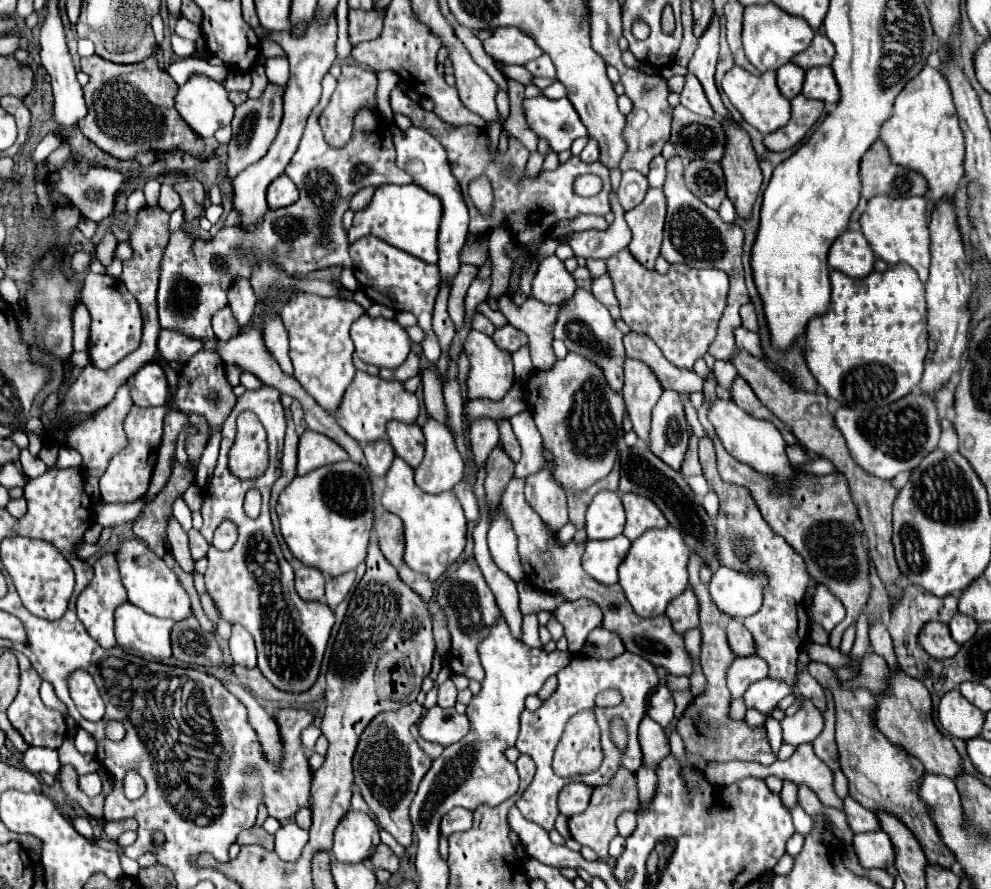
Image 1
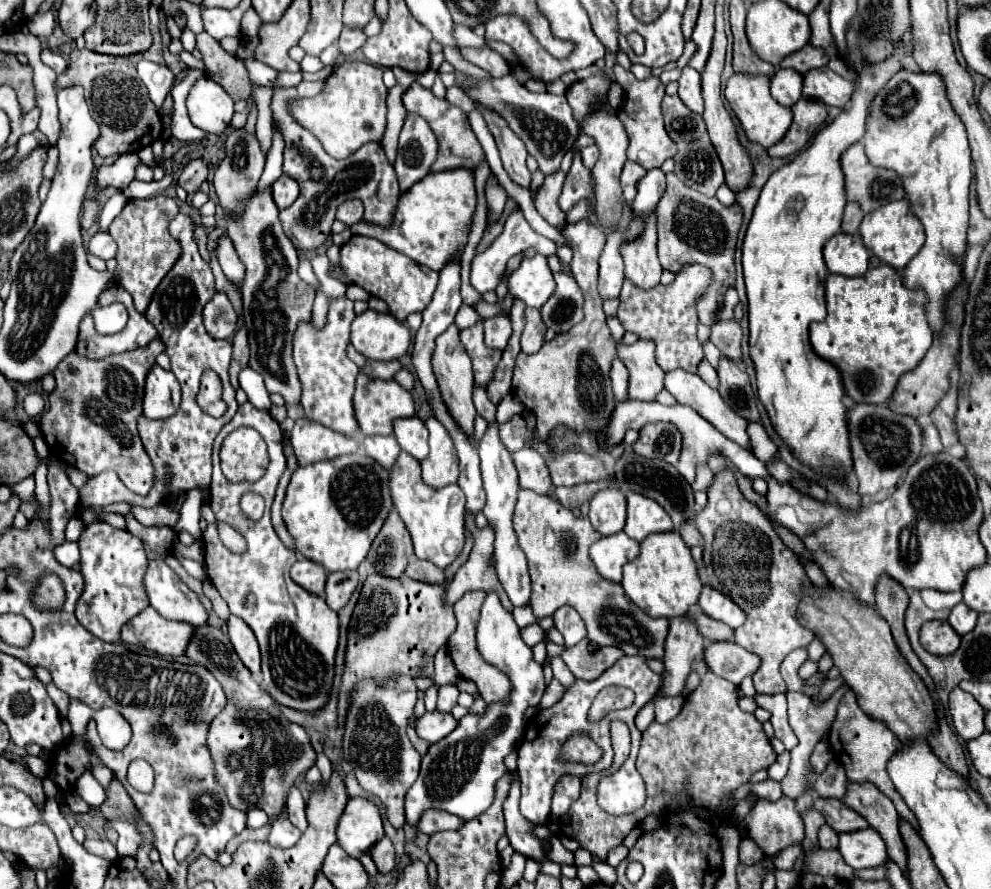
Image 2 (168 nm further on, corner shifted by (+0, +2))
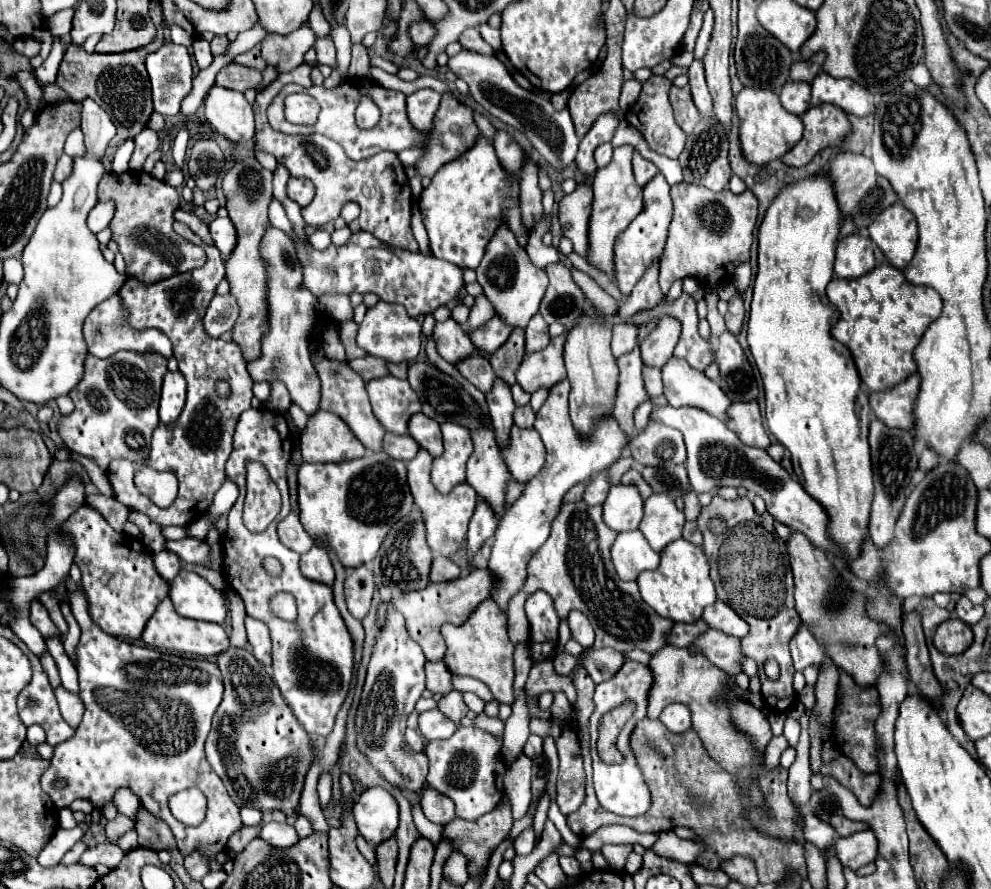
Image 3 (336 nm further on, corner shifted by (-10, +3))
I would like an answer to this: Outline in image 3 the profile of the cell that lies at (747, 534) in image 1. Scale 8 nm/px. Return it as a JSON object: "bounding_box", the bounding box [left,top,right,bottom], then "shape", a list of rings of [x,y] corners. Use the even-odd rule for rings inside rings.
{"bounding_box":[698,497,802,711],"shape":[[[712,497],[712,503],[698,517],[698,527],[704,535],[704,553],[710,561],[710,577],[716,585],[718,599],[730,605],[750,625],[750,633],[742,639],[742,653],[758,663],[762,697],[770,709],[786,711],[794,701],[794,665],[788,645],[802,623],[798,613],[794,613],[794,581],[786,543],[774,533],[774,519],[768,513],[756,513],[748,497],[734,501]],[[712,517],[720,517],[726,523],[722,533],[714,533],[708,527]],[[768,659],[778,661],[778,679],[766,677],[764,663]]]}

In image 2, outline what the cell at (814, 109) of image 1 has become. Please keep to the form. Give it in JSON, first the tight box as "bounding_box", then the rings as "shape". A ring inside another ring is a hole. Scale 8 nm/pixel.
{"bounding_box":[768,98,828,158],"shape":[[[800,98],[792,106],[792,112],[794,112],[794,120],[790,130],[778,144],[768,148],[768,154],[772,158],[784,158],[802,150],[808,144],[808,140],[818,132],[820,124],[828,118],[828,110],[822,102],[814,102],[806,98]]]}

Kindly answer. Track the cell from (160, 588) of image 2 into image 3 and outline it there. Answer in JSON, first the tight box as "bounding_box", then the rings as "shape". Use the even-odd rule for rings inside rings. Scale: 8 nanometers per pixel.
{"bounding_box":[170,569,228,623],"shape":[[[184,569],[170,583],[170,599],[176,613],[190,619],[224,623],[228,613],[224,593],[216,591],[200,575]]]}

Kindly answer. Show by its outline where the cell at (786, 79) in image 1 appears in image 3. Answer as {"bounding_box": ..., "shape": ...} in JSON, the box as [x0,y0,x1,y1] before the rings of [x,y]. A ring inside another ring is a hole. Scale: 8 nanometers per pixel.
{"bounding_box":[780,81,810,115],"shape":[[[788,81],[780,91],[780,101],[784,109],[802,115],[810,107],[810,83],[806,81]]]}

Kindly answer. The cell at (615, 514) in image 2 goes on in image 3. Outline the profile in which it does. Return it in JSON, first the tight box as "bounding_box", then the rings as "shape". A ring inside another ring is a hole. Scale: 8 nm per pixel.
{"bounding_box":[604,485,644,531],"shape":[[[614,485],[604,501],[604,523],[614,531],[632,531],[638,527],[644,501],[634,487]]]}

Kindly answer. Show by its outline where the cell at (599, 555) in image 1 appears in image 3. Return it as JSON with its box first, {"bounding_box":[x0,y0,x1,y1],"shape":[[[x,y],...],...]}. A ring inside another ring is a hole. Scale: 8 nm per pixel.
{"bounding_box":[612,531,660,581],"shape":[[[640,531],[618,533],[612,545],[612,563],[618,577],[624,581],[636,579],[644,569],[654,569],[660,563],[660,555],[644,541]]]}

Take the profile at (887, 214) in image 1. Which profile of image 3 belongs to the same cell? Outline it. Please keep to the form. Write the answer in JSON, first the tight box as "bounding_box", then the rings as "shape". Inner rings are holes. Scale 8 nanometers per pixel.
{"bounding_box":[868,203,916,269],"shape":[[[902,203],[884,209],[884,213],[868,227],[868,233],[896,269],[904,269],[916,253],[916,219]]]}

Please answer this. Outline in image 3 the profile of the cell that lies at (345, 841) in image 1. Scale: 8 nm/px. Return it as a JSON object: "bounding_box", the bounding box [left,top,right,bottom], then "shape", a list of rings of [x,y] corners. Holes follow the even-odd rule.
{"bounding_box":[354,787,398,847],"shape":[[[372,787],[358,797],[354,819],[358,833],[376,847],[394,835],[398,827],[398,805],[386,789]]]}

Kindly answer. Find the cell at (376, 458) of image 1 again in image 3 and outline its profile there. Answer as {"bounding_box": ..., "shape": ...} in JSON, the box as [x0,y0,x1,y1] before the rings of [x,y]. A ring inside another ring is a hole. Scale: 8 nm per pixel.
{"bounding_box":[382,433,418,461],"shape":[[[386,433],[384,441],[382,441],[382,449],[400,461],[410,461],[416,453],[418,453],[418,445],[416,441],[406,433],[406,435],[394,435],[394,433]]]}

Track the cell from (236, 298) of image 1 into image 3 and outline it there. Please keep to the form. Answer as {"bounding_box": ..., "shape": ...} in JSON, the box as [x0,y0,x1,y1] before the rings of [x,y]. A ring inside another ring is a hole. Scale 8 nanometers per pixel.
{"bounding_box":[210,217,236,257],"shape":[[[216,217],[210,223],[210,231],[212,231],[212,239],[214,239],[214,245],[218,247],[218,251],[224,257],[230,257],[232,249],[236,249],[236,229],[234,229],[230,217],[224,217],[224,219]]]}

